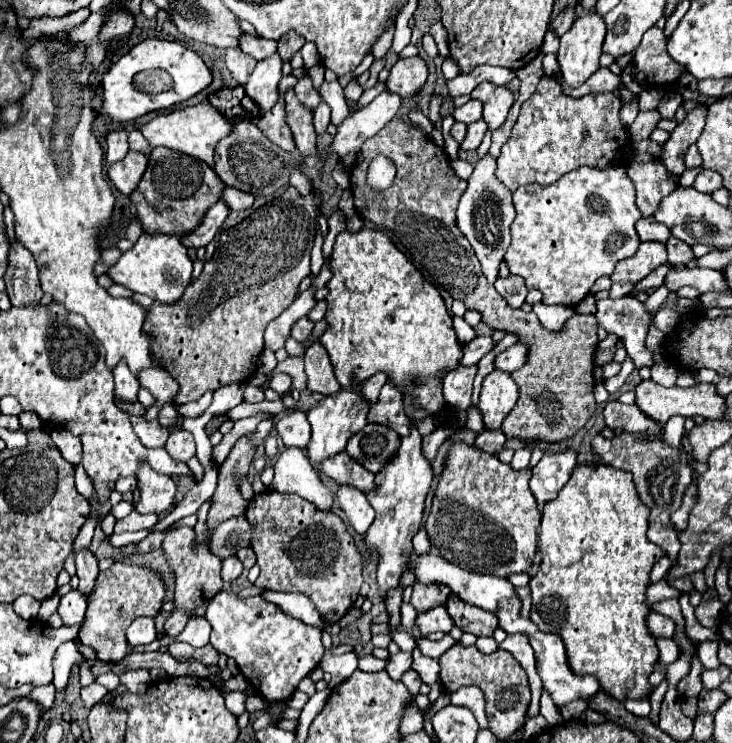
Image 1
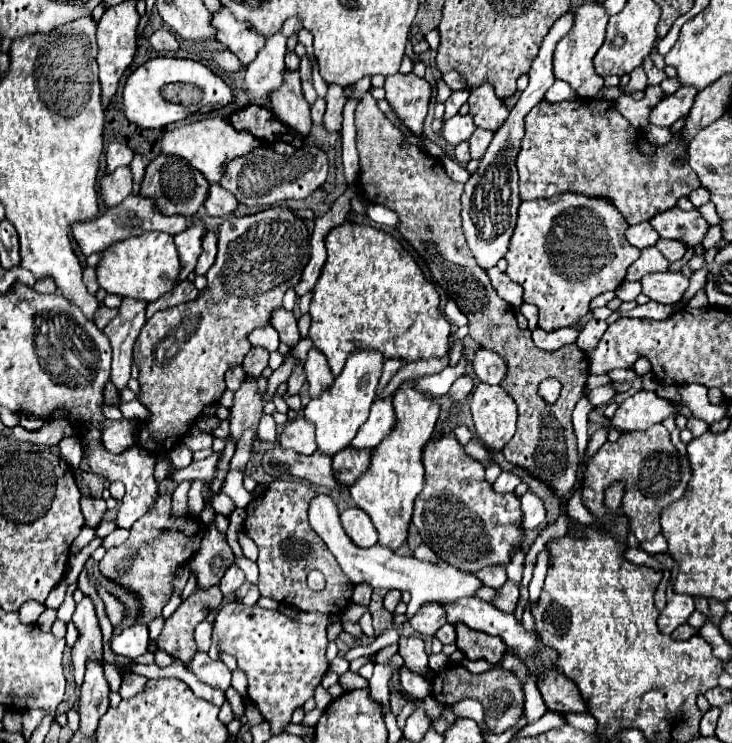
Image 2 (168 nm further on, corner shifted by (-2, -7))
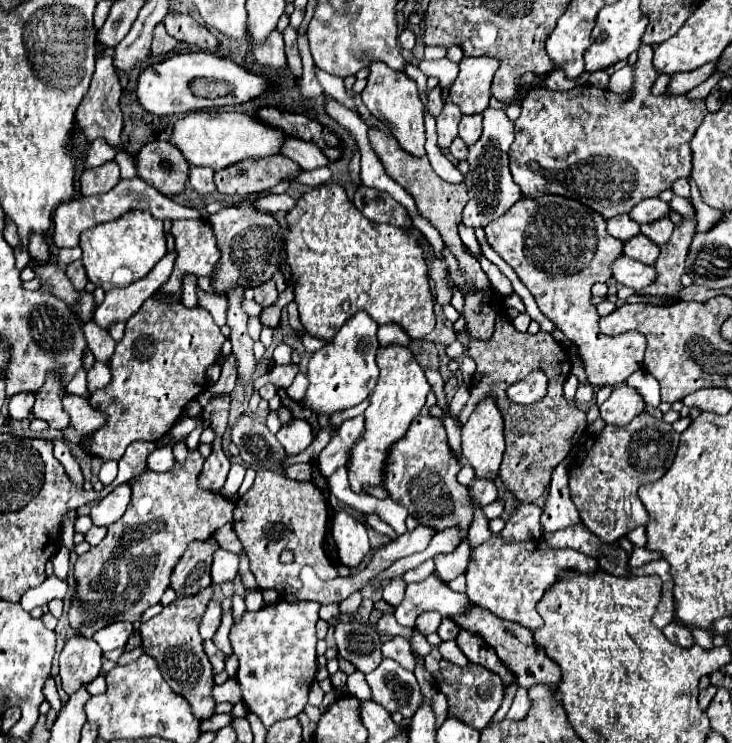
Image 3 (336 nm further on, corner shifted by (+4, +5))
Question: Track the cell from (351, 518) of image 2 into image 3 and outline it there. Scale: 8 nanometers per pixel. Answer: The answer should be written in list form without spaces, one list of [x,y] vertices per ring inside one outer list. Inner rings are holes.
[[[343,510],[333,516],[331,534],[337,544],[337,558],[347,568],[357,568],[361,560],[371,552],[365,524]]]

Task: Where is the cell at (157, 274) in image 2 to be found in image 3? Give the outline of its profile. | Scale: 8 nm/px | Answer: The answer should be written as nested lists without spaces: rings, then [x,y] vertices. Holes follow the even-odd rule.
[[[129,210],[113,222],[97,224],[91,230],[81,234],[79,242],[83,256],[81,262],[85,266],[89,282],[105,292],[111,288],[125,288],[141,278],[145,278],[151,268],[165,256],[165,232],[163,222],[153,218],[147,210]]]

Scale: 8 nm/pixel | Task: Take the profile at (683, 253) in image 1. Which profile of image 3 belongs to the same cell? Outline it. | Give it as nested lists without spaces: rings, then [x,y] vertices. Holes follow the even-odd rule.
[[[665,216],[665,218],[659,218],[659,220],[655,220],[655,222],[651,222],[651,224],[643,224],[641,226],[641,234],[645,234],[645,236],[649,236],[655,244],[665,244],[669,238],[671,238],[671,232],[673,232],[673,222]]]

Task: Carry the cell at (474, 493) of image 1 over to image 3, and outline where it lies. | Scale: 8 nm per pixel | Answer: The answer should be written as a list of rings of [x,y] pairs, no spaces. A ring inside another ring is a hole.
[[[421,412],[413,422],[407,434],[397,440],[387,454],[387,464],[383,470],[383,486],[389,496],[403,504],[411,516],[421,524],[431,524],[435,530],[445,530],[459,524],[463,530],[469,530],[473,520],[471,496],[467,486],[461,486],[455,478],[461,470],[459,460],[451,454],[447,444],[447,434],[439,418]]]

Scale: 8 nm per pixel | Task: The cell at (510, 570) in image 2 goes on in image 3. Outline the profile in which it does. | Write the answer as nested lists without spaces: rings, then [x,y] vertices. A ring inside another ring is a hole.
[[[519,502],[515,504],[515,512],[505,522],[503,532],[499,534],[505,540],[535,540],[541,538],[541,526],[539,526],[541,508],[535,504]]]

